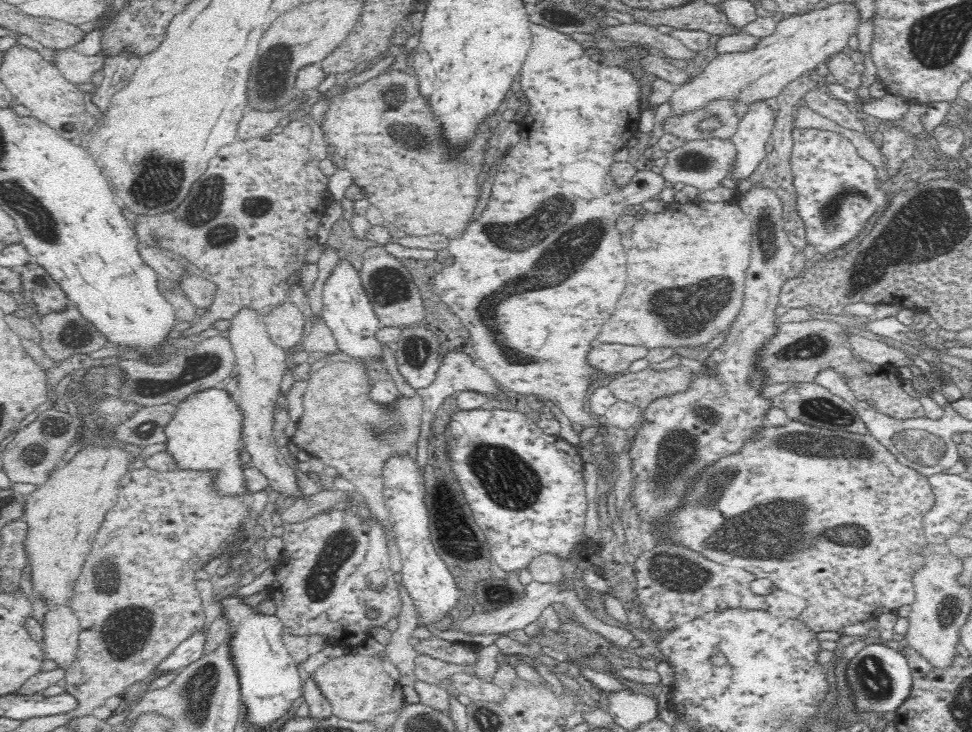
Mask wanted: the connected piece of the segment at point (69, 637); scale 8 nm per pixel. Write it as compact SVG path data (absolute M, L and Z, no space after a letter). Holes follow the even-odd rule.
M108 435L105 438L102 441L90 437L80 450L82 454L77 452L65 465L58 466L47 477L46 484L36 489L36 496L27 495L25 505L24 521L29 525L29 532L24 545L33 569L33 590L35 594L44 593L50 608L43 622L45 642L41 648L45 658L56 660L59 666L65 668L74 660L80 642L81 625L78 626L80 622L70 607L75 580L91 552L104 514L118 503L118 482L129 471L128 464L132 459L130 452L109 445ZM123 460L128 462L122 464ZM102 486L104 496L96 496Z

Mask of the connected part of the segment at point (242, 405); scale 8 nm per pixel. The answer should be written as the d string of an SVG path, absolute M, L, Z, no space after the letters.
M240 308L239 311L229 320L230 326L228 329L228 338L230 344L234 349L236 357L236 372L238 376L238 389L239 393L235 394L235 402L237 407L243 414L242 428L241 428L241 441L243 448L250 454L250 466L256 467L261 470L269 480L269 487L278 491L280 494L289 494L289 496L300 497L301 493L297 485L297 480L294 472L290 469L289 461L285 459L280 453L278 445L274 440L273 426L274 415L277 412L277 401L280 394L280 382L284 376L284 368L286 364L286 355L284 349L274 345L268 338L266 333L266 325L262 315L250 308Z

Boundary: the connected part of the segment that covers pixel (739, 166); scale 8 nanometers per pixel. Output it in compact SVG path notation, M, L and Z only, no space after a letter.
M764 102L750 104L748 113L740 120L737 131L731 136L736 148L736 158L727 178L740 185L767 158L767 142L775 130L776 120L770 107Z

